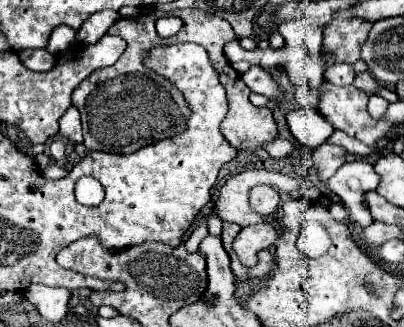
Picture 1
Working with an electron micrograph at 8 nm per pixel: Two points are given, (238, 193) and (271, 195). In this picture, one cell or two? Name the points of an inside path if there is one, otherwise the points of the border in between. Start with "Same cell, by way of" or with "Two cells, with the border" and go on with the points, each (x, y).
Two cells, with the border (273, 219), (252, 210), (252, 207), (248, 204), (248, 192), (257, 185), (271, 185), (279, 191)

